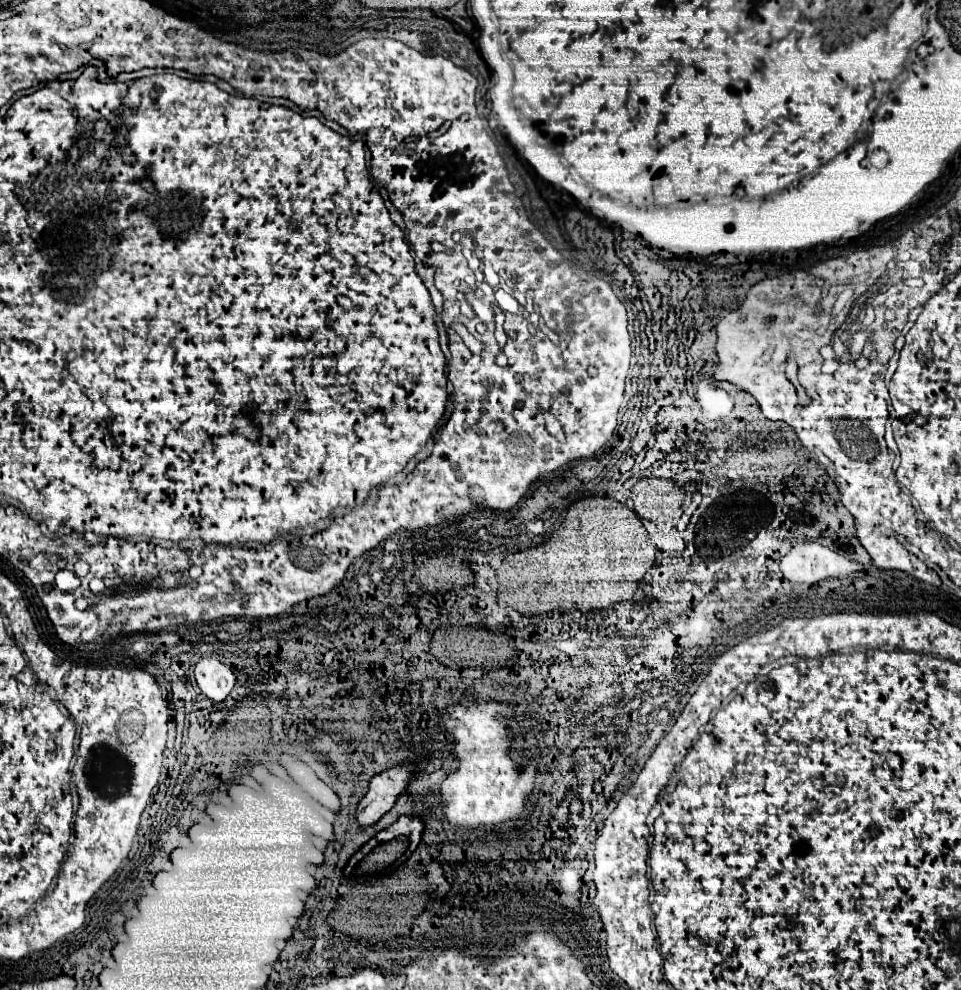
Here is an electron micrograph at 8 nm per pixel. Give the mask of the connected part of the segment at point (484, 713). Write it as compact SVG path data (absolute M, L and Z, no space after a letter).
M465 700L463 706L453 710L453 714L445 714L441 722L445 724L445 730L455 736L453 754L459 762L457 772L447 776L441 790L441 804L449 822L459 826L479 826L519 818L525 808L525 800L533 790L537 768L531 760L525 770L517 770L509 756L509 748L513 744L507 730L507 724L511 722L511 706L495 702L475 704Z

